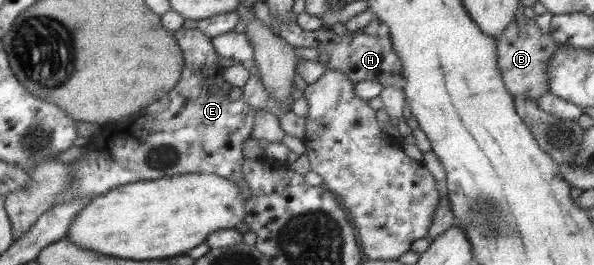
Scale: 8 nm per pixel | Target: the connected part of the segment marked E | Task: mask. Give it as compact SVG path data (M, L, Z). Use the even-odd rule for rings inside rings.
M181 27L172 35L184 60L175 84L141 110L126 114L116 120L117 124L103 126L103 132L93 134L90 143L82 146L83 154L70 164L70 188L56 194L53 205L90 194L105 194L127 183L191 173L226 178L238 186L245 201L251 196L251 189L242 173L242 146L250 138L256 109L249 106L240 92L222 77L210 36L197 27ZM127 138L133 138L139 144L107 143Z

